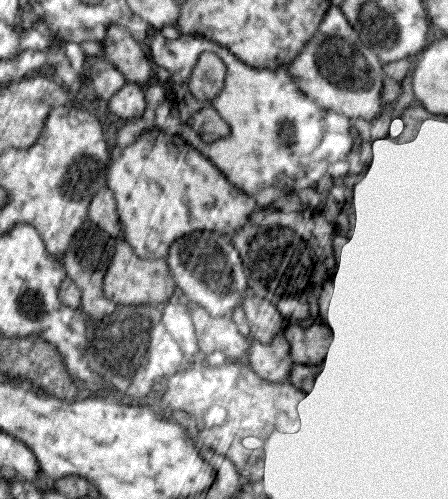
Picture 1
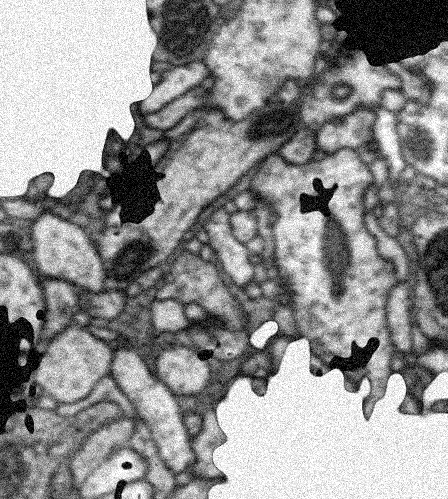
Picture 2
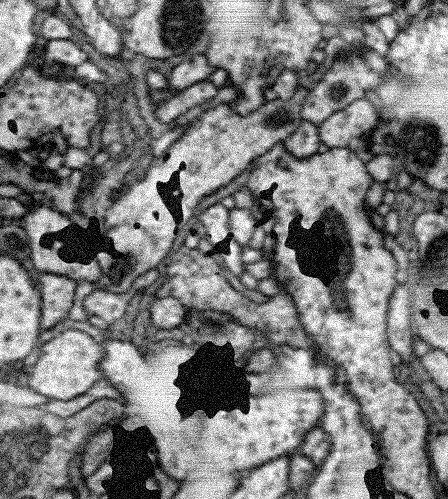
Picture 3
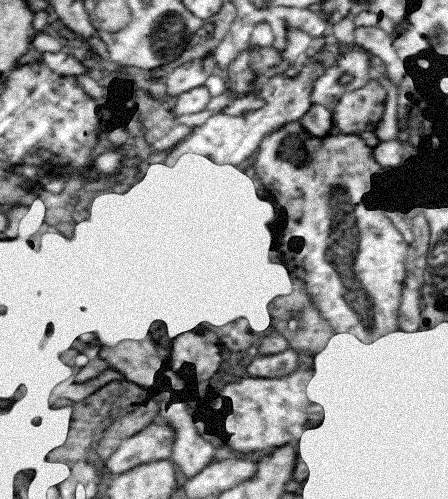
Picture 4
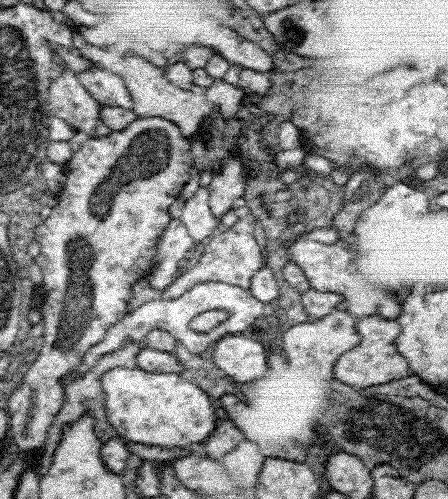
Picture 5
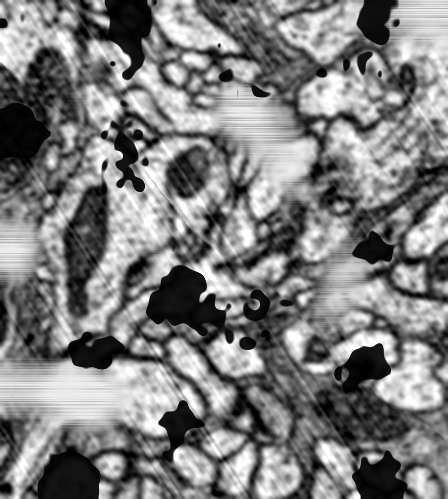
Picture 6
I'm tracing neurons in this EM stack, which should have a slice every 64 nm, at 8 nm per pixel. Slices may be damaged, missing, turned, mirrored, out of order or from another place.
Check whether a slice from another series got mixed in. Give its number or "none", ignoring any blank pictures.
1

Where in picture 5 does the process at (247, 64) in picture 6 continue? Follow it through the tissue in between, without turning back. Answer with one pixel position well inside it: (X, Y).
(251, 82)

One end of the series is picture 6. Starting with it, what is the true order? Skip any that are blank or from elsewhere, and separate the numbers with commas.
6, 5, 4, 3, 2

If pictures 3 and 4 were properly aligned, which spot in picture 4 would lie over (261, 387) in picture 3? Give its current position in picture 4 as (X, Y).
(271, 374)

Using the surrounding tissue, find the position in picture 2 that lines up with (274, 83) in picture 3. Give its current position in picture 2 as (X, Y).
(274, 83)

